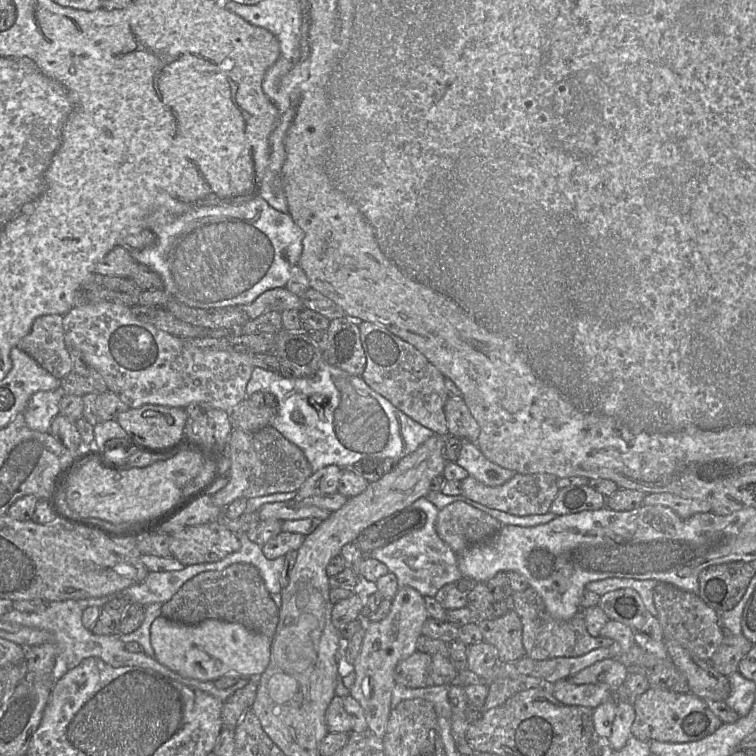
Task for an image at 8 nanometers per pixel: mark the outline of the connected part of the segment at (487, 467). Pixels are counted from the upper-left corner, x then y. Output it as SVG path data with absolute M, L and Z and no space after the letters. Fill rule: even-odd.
M470 441L465 442L461 447L456 463L464 468L469 476L490 487L500 486L516 474L515 471L488 460L477 444Z

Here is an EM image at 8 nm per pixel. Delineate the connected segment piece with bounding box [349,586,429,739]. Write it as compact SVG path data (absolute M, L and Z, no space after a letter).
M404 586L399 588L391 600L390 611L385 619L364 624L363 642L359 655L353 664L355 682L349 695L362 707L367 729L380 739L385 734L392 710L392 691L396 686L395 668L402 660L416 652L417 640L422 635L423 624L428 618L424 597L415 589Z

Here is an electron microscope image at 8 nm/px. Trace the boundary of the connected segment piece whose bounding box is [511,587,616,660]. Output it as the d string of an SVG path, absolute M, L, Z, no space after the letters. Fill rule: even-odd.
M531 587L511 596L513 610L522 624L522 644L525 656L533 660L548 660L558 657L579 657L598 648L610 648L616 651L614 640L606 637L593 637L586 630L586 624L580 610L571 619L554 619L546 610L539 594Z

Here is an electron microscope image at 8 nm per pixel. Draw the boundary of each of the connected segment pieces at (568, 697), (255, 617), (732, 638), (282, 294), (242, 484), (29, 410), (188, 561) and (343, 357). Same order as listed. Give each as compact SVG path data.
M567 679L559 680L549 686L552 695L565 705L596 708L613 697L606 688L594 684L573 684Z
M239 562L221 571L203 572L186 581L173 597L162 605L161 616L181 624L194 625L206 619L238 623L273 638L279 609L265 587L259 569Z
M724 631L724 637L709 660L709 663L717 672L728 676L738 669L738 663L752 648L753 643L742 634L732 635Z
M282 287L264 292L251 304L242 308L248 315L249 320L254 320L270 311L303 310L304 306L300 296Z
M271 425L257 431L234 428L229 438L230 469L227 485L213 494L214 505L225 509L237 498L255 498L298 491L313 473L304 452Z
M62 387L36 392L23 412L27 426L39 432L49 432L52 421L59 414L59 402L63 396Z
M217 521L187 526L170 535L170 551L185 567L213 563L239 551L238 536Z
M343 316L330 321L327 328L329 347L324 352L328 364L354 376L362 376L366 356L361 341L359 323L362 320Z

